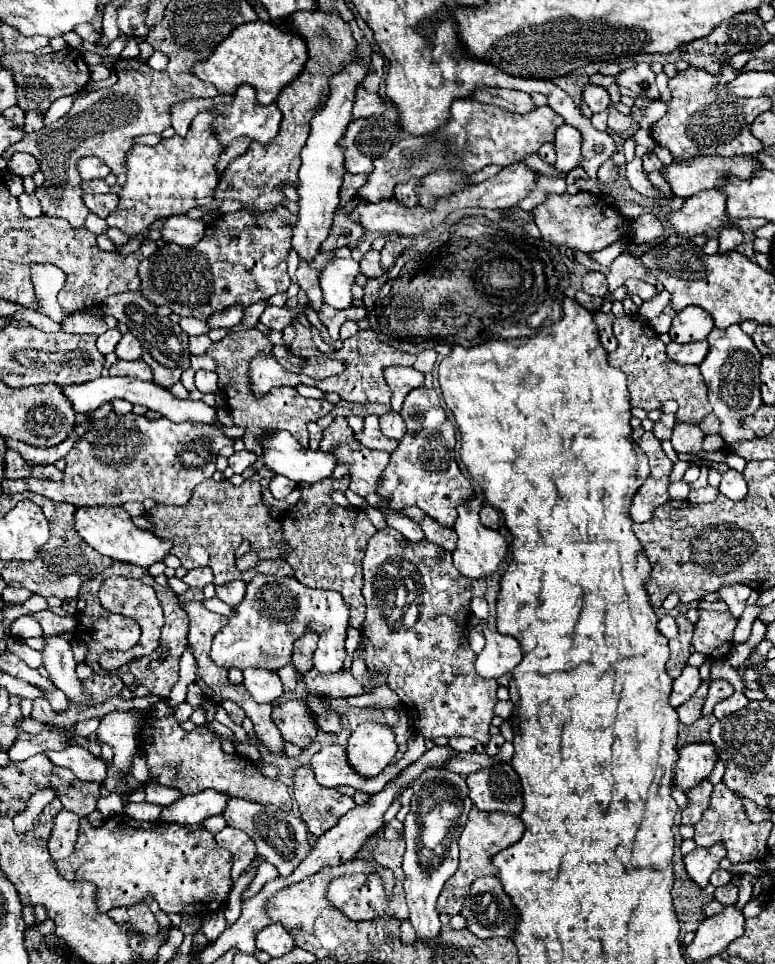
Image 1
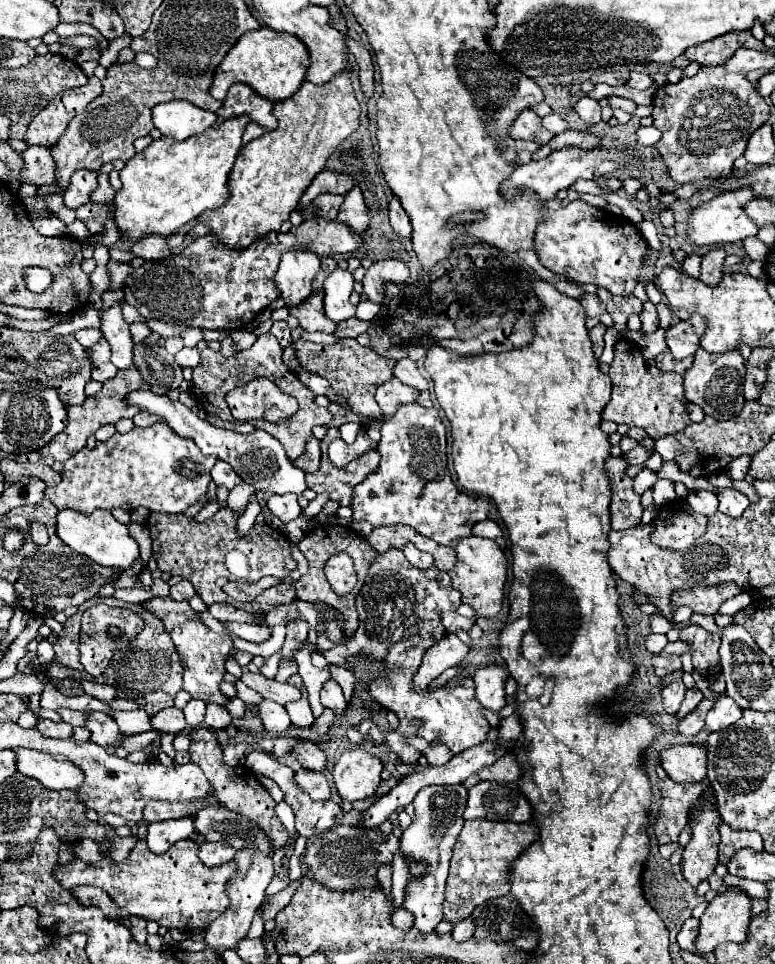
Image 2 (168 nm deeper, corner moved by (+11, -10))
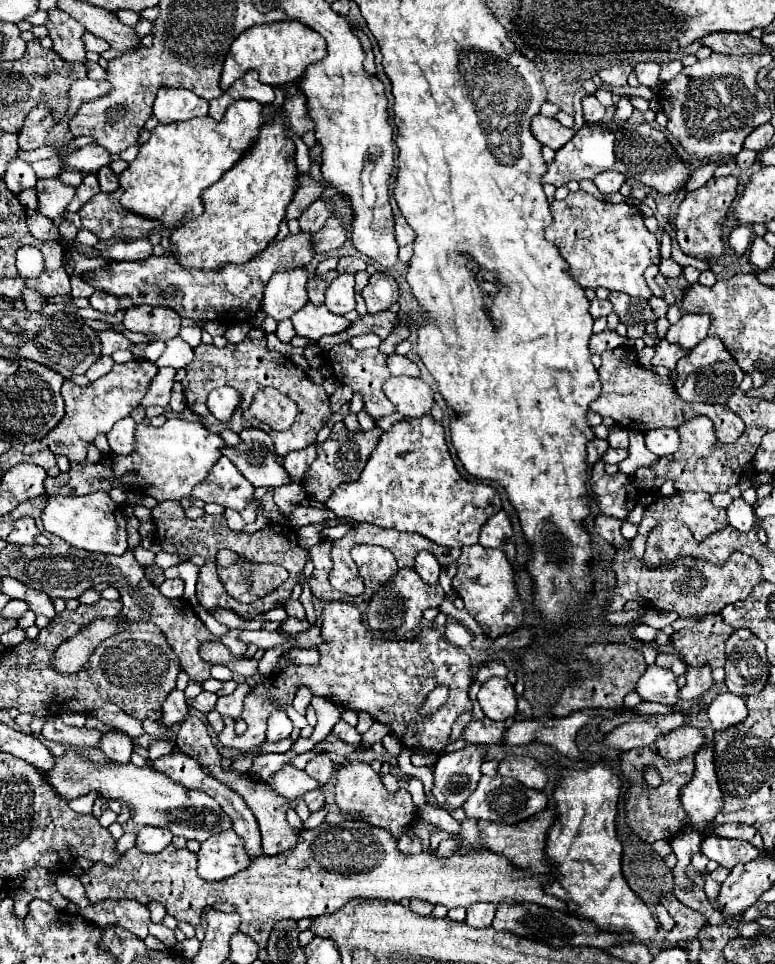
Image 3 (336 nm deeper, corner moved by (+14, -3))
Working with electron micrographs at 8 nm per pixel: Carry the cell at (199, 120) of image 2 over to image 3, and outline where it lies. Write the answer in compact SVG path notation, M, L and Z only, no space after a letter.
M160 88L154 102L154 116L160 124L192 120L208 114L208 102L188 90Z

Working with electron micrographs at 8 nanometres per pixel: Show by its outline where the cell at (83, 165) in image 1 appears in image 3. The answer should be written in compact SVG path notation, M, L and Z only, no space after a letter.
M88 174L82 182L82 186L76 188L76 196L72 198L72 202L68 204L68 210L70 212L78 212L94 194L100 192L100 186L98 186L98 178L96 174Z

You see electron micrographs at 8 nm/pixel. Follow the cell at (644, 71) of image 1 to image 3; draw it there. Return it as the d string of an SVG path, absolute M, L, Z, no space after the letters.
M656 62L638 64L634 70L636 70L636 76L638 76L640 84L644 84L644 86L648 86L648 88L656 86L658 80L660 80L660 64L656 64Z

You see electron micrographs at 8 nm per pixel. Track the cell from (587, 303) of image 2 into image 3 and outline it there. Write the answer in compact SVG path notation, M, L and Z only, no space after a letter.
M594 298L590 302L590 314L592 314L592 318L606 318L610 312L612 312L610 300L598 300L598 298Z

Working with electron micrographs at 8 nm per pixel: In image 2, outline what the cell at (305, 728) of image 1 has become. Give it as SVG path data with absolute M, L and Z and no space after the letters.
M299 739L297 745L293 747L291 755L299 761L301 767L305 769L315 769L315 771L325 771L325 765L327 765L327 759L323 755L323 751L311 743L311 741L303 741Z

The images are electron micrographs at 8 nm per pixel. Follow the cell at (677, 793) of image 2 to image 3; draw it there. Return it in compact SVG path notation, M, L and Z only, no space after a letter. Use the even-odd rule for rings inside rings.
M644 746L644 748L634 748L630 752L622 752L620 754L620 768L630 782L628 794L624 796L626 824L640 836L642 842L652 844L656 840L672 840L682 828L688 826L688 816L686 816L682 802L680 802L680 788L688 780L692 780L692 772L694 772L694 758L692 756L682 758L678 762L670 762L670 760L662 758L658 752L654 752L652 748ZM644 766L656 766L658 772L662 774L664 784L658 788L650 788L640 774ZM634 800L636 800L636 806L634 806Z

